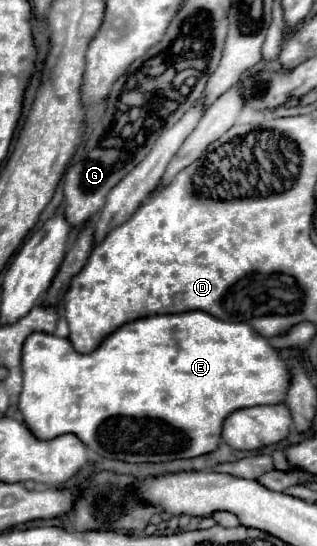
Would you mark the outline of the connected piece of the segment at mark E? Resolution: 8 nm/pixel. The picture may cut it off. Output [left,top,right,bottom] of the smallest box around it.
[19,310,290,462]

